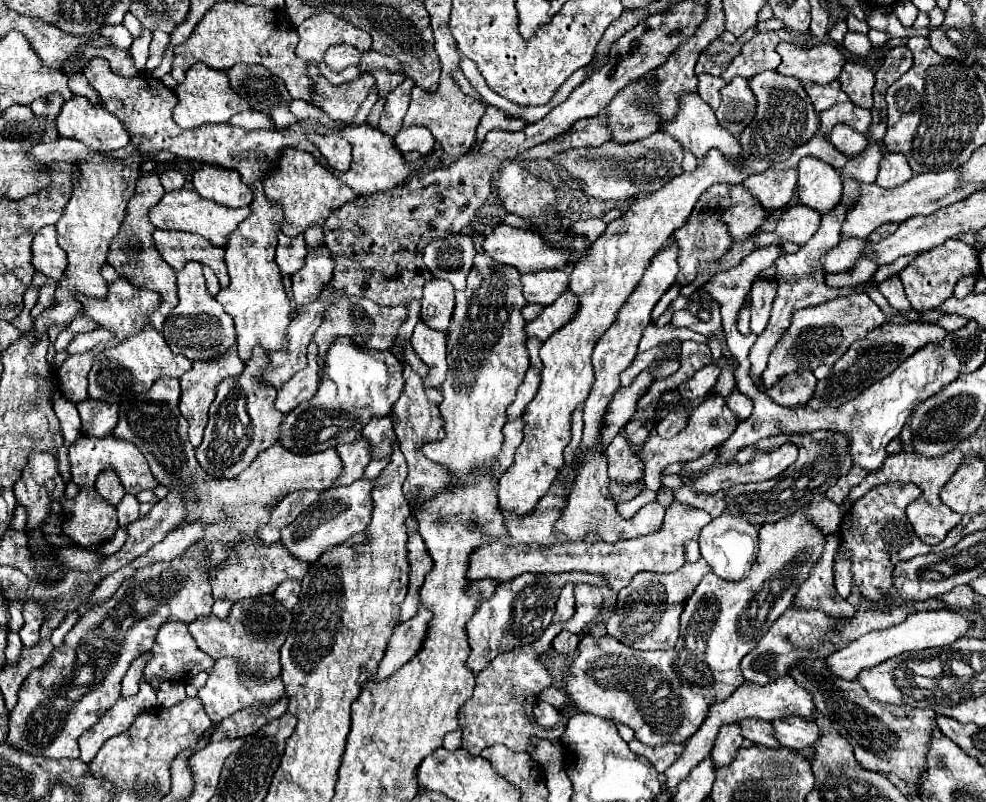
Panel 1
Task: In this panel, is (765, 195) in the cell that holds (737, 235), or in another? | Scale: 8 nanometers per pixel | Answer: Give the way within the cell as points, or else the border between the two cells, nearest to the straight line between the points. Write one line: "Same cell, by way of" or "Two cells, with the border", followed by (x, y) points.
Two cells, with the border (742, 184), (744, 186), (744, 189), (747, 189), (748, 195), (756, 202), (756, 205), (759, 208), (764, 209), (764, 211), (768, 213), (768, 215)

